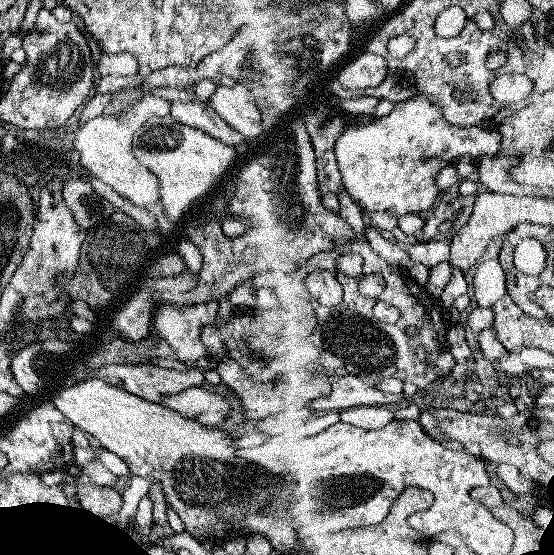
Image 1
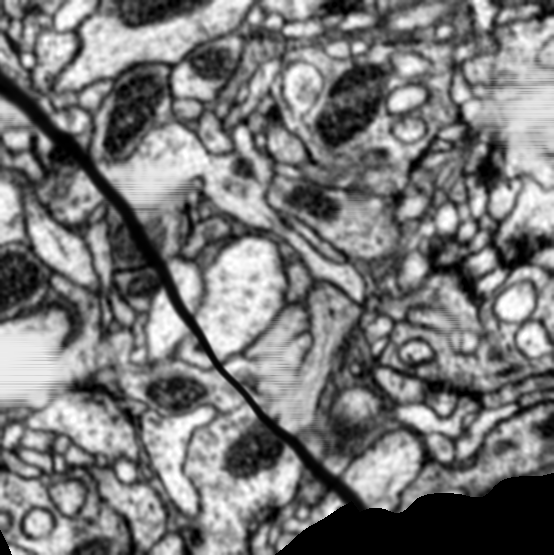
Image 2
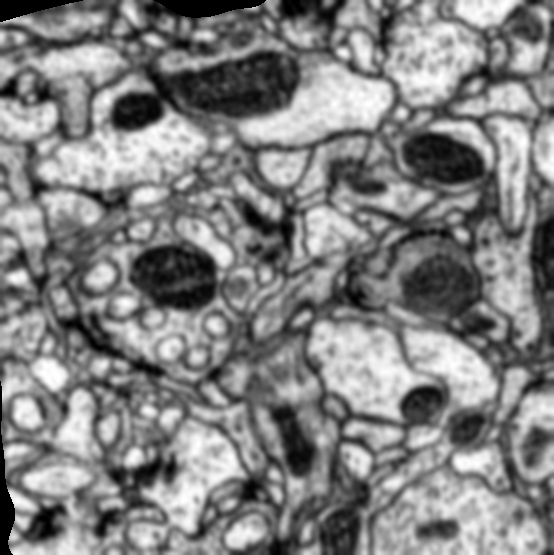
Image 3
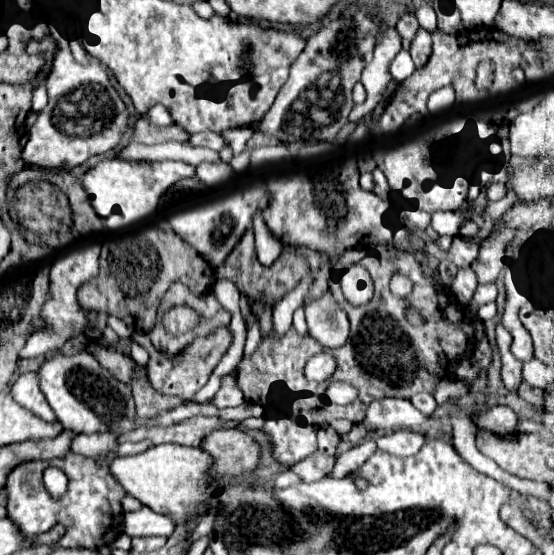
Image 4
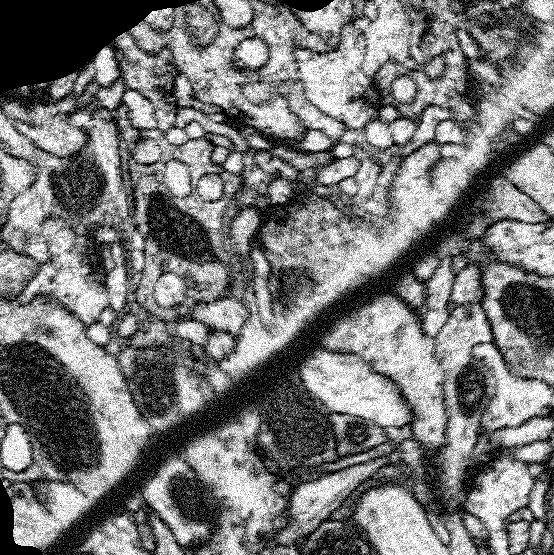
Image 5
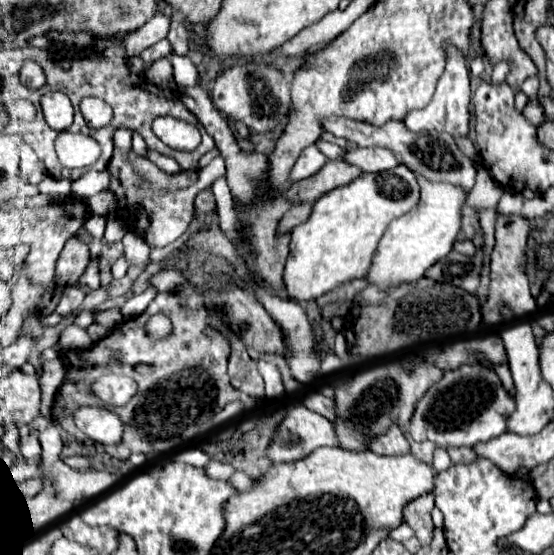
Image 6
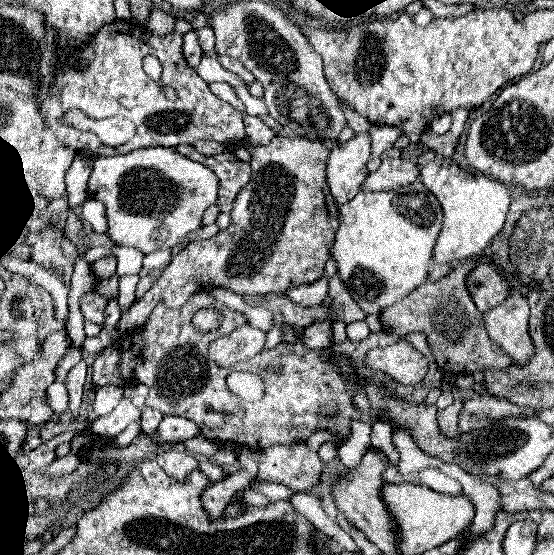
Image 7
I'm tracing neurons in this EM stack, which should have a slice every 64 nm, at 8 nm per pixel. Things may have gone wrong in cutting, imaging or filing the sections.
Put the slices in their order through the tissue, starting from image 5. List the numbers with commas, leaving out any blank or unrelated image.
5, 2, 6, 3, 1, 4, 7

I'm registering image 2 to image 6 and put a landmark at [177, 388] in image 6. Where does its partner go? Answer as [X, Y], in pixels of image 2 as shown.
[349, 122]

